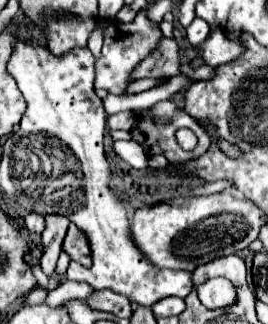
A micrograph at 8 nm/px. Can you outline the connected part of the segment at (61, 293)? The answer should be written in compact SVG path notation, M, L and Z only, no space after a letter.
M64 281L60 283L56 289L48 291L44 305L48 307L58 307L60 303L64 303L66 299L88 299L88 295L92 295L94 289L86 283L78 283L78 281Z

